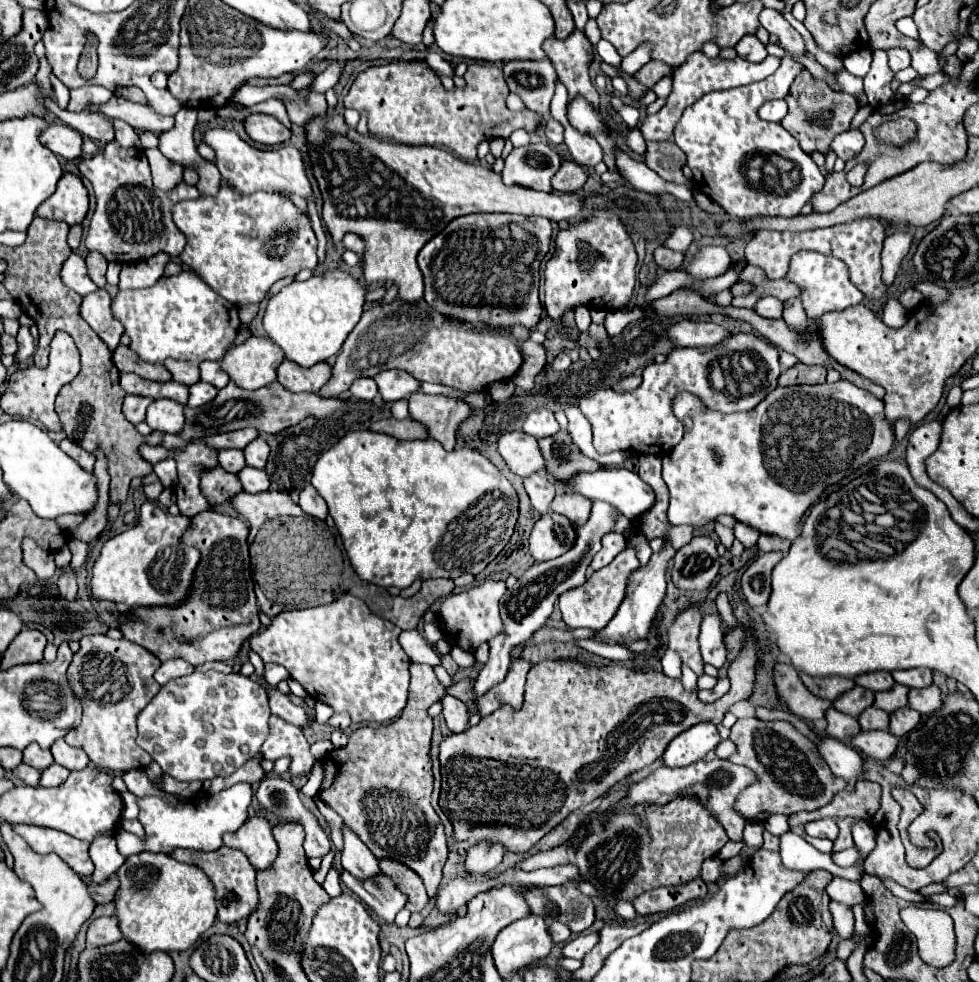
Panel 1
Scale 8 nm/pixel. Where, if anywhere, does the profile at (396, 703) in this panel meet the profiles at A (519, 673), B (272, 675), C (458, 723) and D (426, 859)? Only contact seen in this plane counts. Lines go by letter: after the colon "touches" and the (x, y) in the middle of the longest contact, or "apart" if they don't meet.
A: apart
B: touches (281, 665)
C: apart
D: touches (402, 709)

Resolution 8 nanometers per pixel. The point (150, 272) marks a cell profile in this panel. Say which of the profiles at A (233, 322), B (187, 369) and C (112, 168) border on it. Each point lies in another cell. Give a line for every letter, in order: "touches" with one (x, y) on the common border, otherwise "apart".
A: touches (141, 287)
B: apart
C: touches (149, 257)

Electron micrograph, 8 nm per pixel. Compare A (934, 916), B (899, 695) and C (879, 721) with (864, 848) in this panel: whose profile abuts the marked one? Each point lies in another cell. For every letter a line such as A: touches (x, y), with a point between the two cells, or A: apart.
A: apart
B: apart
C: apart

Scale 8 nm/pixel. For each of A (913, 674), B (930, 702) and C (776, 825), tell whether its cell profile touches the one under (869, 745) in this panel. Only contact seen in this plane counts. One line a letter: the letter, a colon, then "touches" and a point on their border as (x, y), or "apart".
A: apart
B: apart
C: apart

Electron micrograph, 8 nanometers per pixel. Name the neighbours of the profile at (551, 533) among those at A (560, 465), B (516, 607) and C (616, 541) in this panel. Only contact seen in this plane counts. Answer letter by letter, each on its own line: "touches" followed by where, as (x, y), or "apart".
A: apart
B: touches (562, 553)
C: apart

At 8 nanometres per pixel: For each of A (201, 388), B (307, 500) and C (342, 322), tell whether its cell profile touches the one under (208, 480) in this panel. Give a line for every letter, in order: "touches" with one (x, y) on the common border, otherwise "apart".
A: apart
B: apart
C: apart

